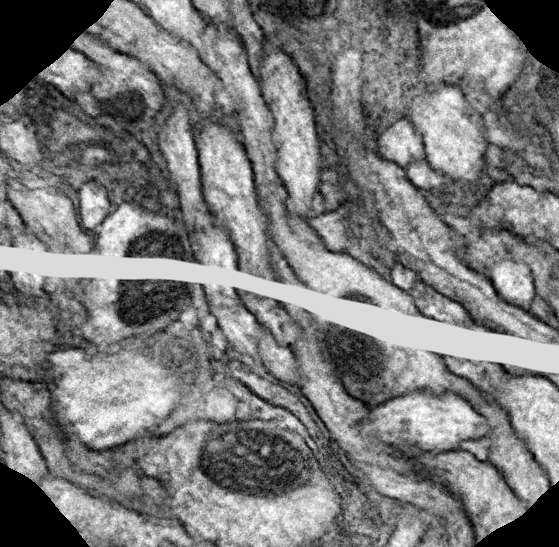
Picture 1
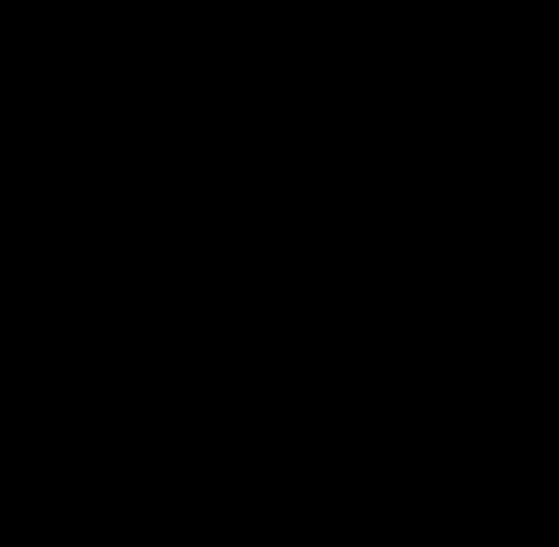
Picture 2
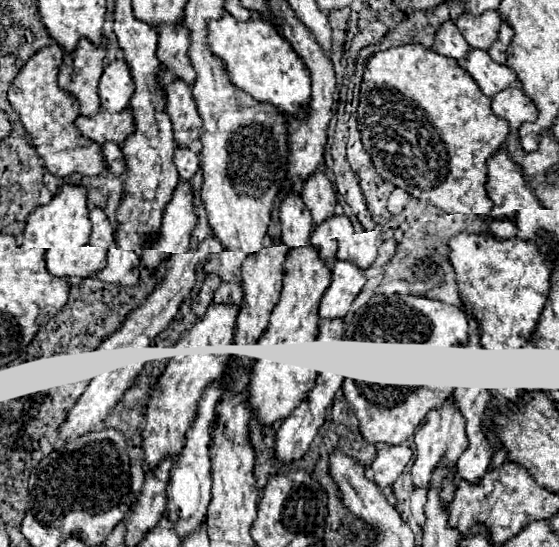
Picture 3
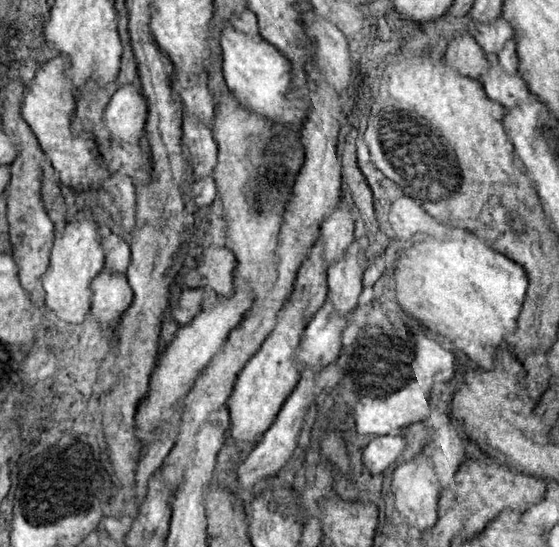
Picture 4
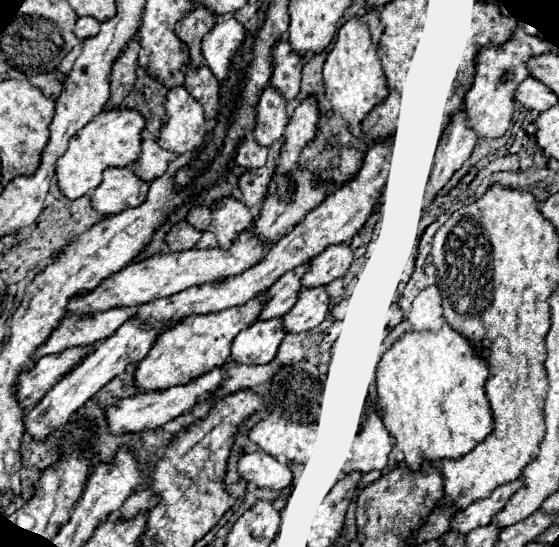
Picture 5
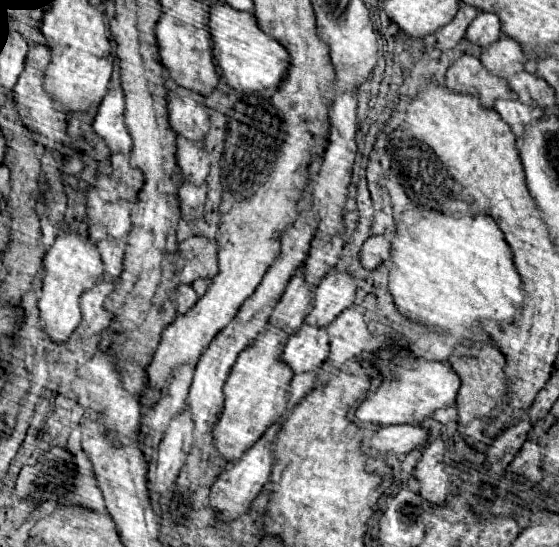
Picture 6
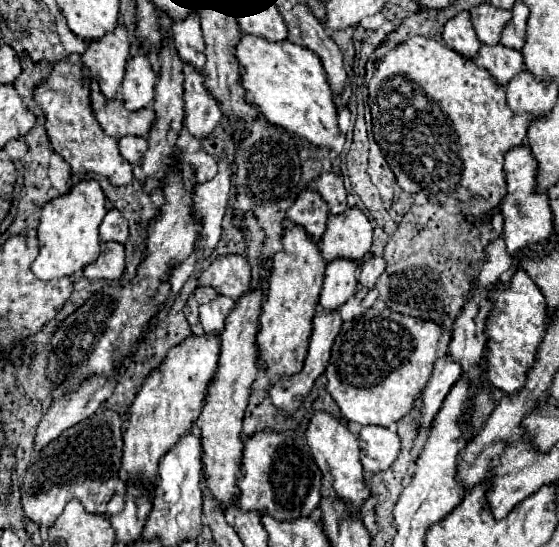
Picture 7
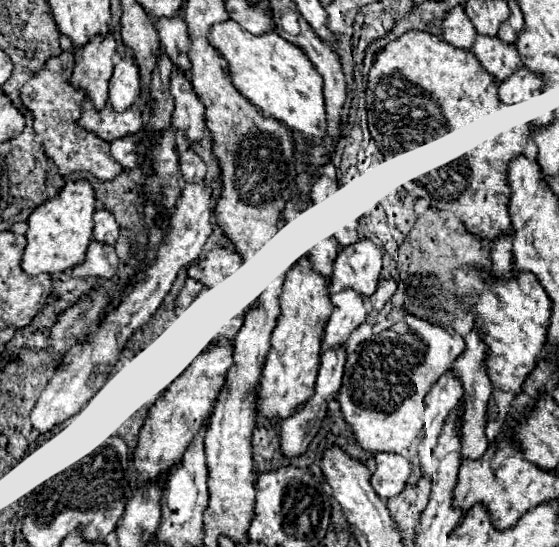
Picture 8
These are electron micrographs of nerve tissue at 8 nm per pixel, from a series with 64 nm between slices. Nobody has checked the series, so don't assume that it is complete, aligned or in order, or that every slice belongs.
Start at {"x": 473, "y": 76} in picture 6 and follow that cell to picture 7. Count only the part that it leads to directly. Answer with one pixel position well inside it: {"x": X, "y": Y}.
{"x": 458, "y": 34}

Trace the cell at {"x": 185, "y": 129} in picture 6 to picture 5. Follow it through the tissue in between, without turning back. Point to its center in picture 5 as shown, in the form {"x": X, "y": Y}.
{"x": 286, "y": 79}

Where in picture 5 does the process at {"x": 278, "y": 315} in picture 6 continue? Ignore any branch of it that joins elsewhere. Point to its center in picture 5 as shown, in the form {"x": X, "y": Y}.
{"x": 280, "y": 297}

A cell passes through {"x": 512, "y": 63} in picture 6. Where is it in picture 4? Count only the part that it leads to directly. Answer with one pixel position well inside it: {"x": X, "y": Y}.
{"x": 493, "y": 37}

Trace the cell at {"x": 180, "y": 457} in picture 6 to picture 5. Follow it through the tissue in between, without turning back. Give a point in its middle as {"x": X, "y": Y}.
{"x": 32, "y": 386}

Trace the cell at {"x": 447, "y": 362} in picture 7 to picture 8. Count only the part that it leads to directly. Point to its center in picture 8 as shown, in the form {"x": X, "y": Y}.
{"x": 446, "y": 398}

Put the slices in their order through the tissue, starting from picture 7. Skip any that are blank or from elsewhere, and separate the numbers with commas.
7, 8, 3, 1, 4, 5, 6

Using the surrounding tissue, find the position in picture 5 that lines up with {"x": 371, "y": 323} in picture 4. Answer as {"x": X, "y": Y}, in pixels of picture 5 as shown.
{"x": 312, "y": 352}

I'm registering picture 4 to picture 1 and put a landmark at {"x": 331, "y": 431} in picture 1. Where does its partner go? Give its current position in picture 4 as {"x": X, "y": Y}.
{"x": 339, "y": 121}

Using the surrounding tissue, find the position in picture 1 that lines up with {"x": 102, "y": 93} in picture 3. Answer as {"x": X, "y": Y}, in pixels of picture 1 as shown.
{"x": 519, "y": 274}

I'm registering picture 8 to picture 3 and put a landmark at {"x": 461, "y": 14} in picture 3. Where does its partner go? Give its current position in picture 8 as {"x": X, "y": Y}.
{"x": 470, "y": 7}

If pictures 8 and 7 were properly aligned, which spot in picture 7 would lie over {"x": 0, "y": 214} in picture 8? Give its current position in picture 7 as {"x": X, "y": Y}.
{"x": 10, "y": 221}

